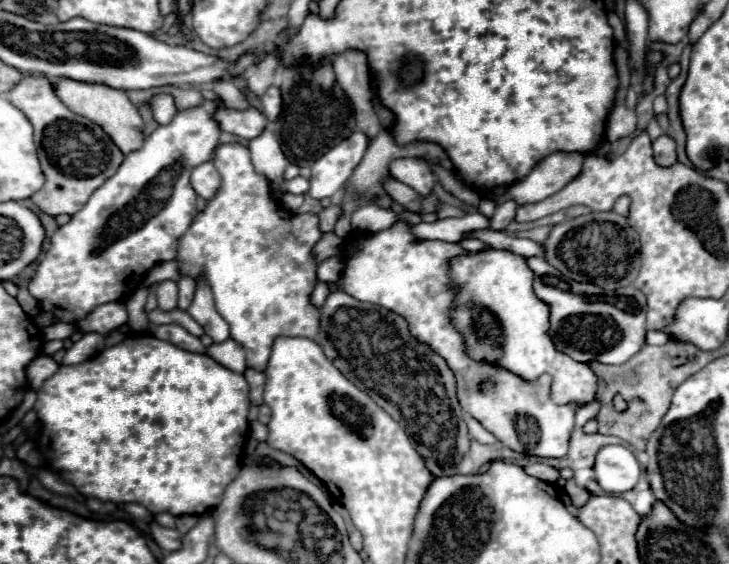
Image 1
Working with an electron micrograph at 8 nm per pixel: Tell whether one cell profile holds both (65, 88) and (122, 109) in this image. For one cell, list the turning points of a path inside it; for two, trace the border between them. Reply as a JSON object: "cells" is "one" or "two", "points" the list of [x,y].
{"cells":"one","points":[[93,97]]}

